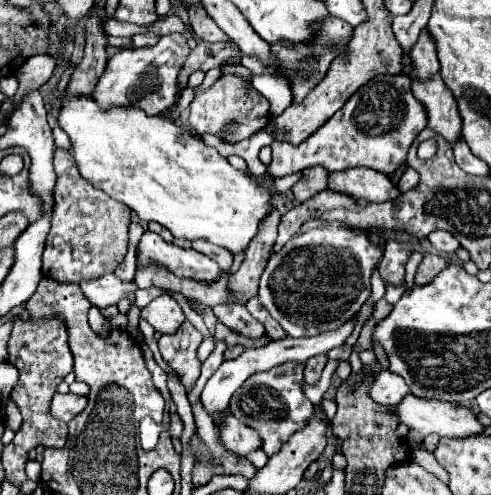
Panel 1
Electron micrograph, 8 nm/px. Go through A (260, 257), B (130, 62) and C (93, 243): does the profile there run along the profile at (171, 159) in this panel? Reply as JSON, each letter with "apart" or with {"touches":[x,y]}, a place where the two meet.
{"A":{"touches":[257,229]},"B":{"touches":[124,105]},"C":{"touches":[95,186]}}

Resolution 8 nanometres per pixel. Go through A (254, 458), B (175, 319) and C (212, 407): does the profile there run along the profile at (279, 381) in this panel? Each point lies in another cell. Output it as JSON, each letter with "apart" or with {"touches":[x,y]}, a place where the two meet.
{"A":{"touches":[264,452]},"B":"apart","C":{"touches":[257,372]}}

